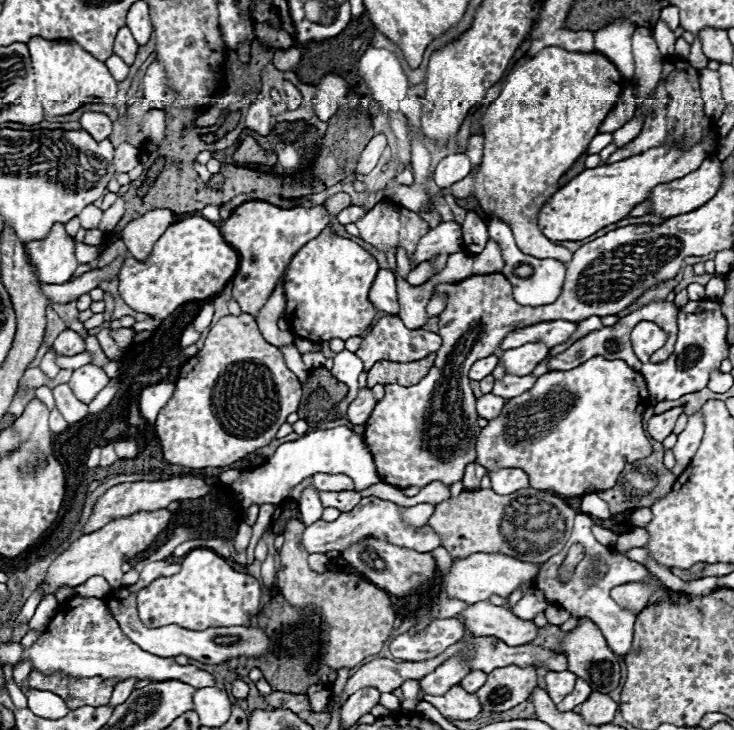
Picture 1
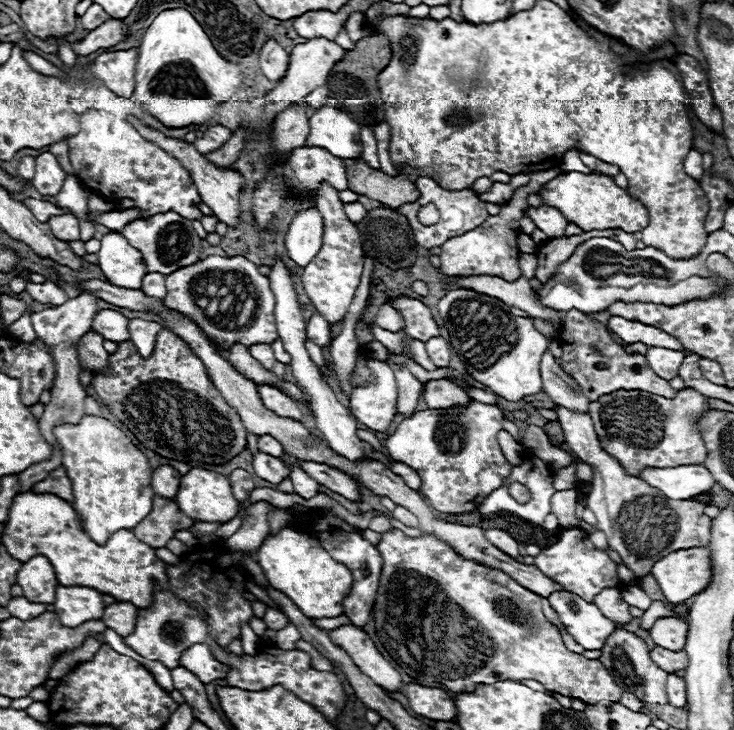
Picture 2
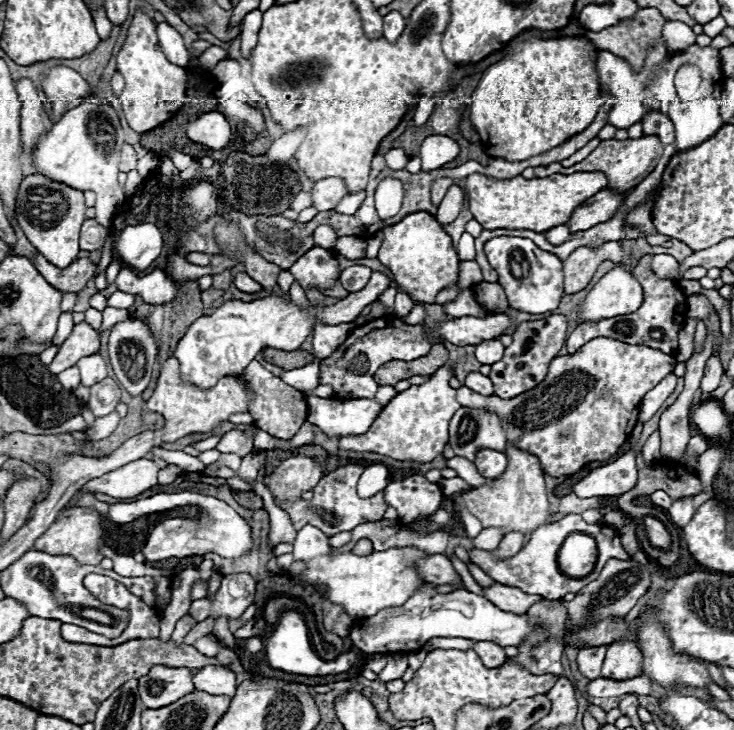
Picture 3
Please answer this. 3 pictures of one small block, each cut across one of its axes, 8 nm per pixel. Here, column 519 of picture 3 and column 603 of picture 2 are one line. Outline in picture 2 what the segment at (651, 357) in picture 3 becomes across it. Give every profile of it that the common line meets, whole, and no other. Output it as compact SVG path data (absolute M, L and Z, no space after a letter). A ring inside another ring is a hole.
M680 390L676 398L668 400L650 392L612 392L590 402L590 418L602 448L614 456L630 476L640 468L676 468L688 464L704 464L706 446L696 426L696 416L708 408L708 398L694 390Z

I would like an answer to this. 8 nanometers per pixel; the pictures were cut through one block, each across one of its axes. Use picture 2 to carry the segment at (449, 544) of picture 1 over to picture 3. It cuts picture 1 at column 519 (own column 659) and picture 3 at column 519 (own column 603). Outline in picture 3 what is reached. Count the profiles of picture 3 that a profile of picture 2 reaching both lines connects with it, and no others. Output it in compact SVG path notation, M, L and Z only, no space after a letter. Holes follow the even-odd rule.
M512 442L506 444L504 454L508 456L508 466L500 482L496 482L494 486L480 486L480 488L472 488L470 492L464 492L466 506L484 524L484 528L500 526L506 528L506 532L532 534L538 526L550 524L548 518L552 516L540 460L526 450L520 450Z

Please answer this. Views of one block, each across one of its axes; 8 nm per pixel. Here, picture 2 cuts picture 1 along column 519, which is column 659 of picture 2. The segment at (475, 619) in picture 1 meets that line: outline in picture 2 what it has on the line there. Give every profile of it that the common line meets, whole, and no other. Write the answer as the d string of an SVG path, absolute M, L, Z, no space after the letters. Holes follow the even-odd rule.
M666 616L656 620L656 624L650 630L650 636L656 646L668 648L668 650L682 650L686 644L686 634L688 634L688 624L680 618Z

